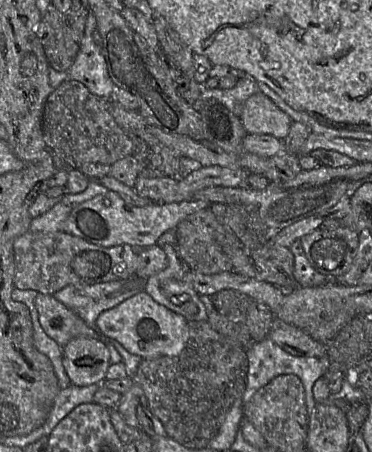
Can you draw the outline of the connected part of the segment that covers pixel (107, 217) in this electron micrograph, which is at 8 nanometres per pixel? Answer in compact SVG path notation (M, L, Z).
M108 191L76 206L63 225L63 232L82 238L101 247L114 247L118 245L130 245L135 249L145 249L156 245L160 237L170 230L176 230L177 225L187 216L211 207L212 203L203 200L182 201L174 203L154 203L143 207L127 204L122 197Z

